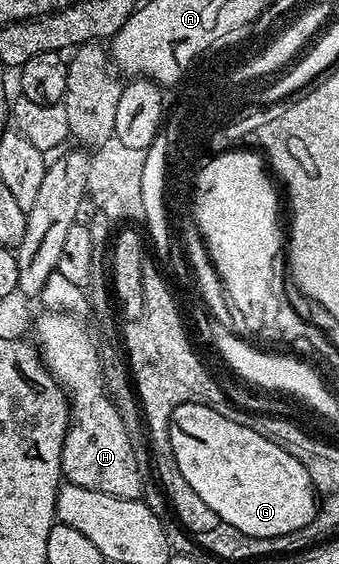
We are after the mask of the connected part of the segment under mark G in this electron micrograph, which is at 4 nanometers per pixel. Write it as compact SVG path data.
M183 403L171 414L169 440L179 477L213 508L218 521L233 524L233 528L241 528L249 536L285 536L305 528L315 519L317 495L309 472L285 448L253 432L252 428L226 419L205 404Z

